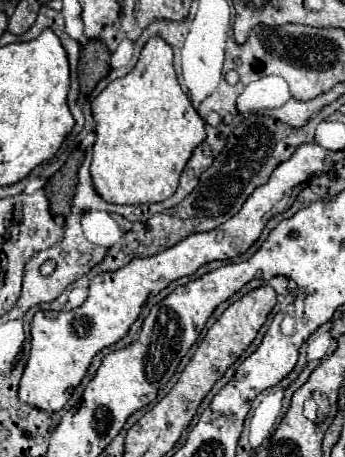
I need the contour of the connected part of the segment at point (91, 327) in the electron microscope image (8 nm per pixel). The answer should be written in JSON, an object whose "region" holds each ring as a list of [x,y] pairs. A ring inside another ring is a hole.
{"region":[[[302,144],[286,162],[276,166],[268,182],[258,186],[248,196],[240,212],[226,220],[222,226],[210,232],[194,232],[164,252],[146,258],[134,258],[114,272],[94,276],[86,302],[72,312],[36,312],[30,328],[30,358],[18,386],[18,398],[46,412],[62,410],[74,388],[84,378],[94,354],[126,336],[148,296],[156,296],[170,282],[194,274],[206,262],[230,260],[238,254],[244,254],[252,246],[252,242],[258,240],[258,234],[262,234],[268,218],[274,216],[270,212],[276,210],[276,204],[280,204],[296,184],[302,184],[302,180],[310,180],[312,176],[318,176],[322,172],[326,154],[328,152],[318,144]]]}

